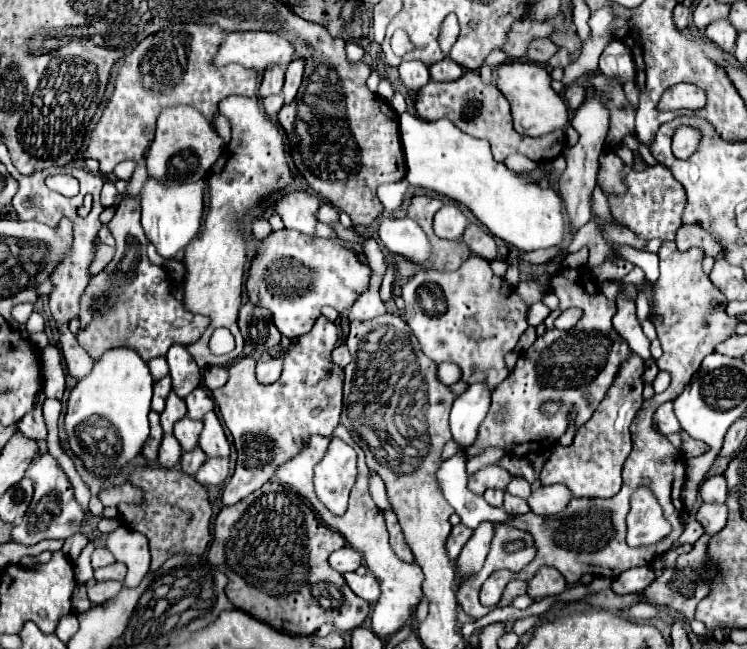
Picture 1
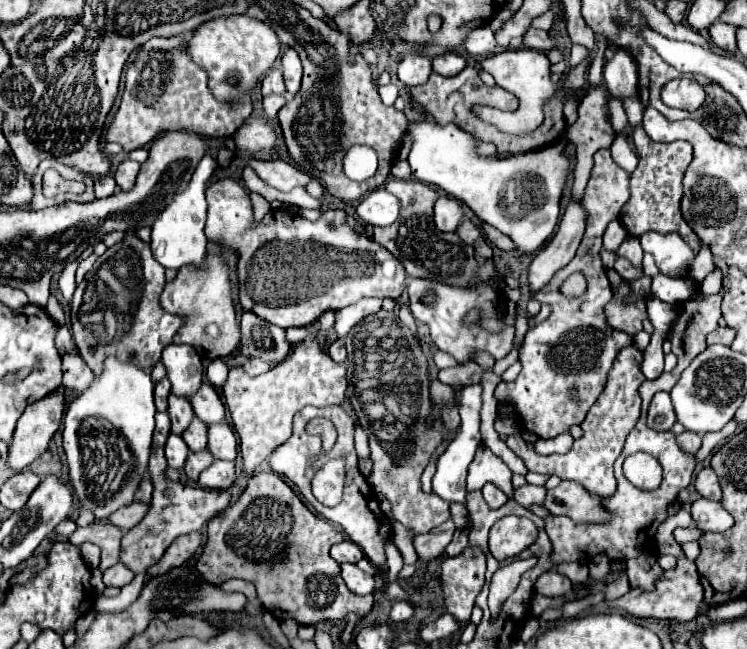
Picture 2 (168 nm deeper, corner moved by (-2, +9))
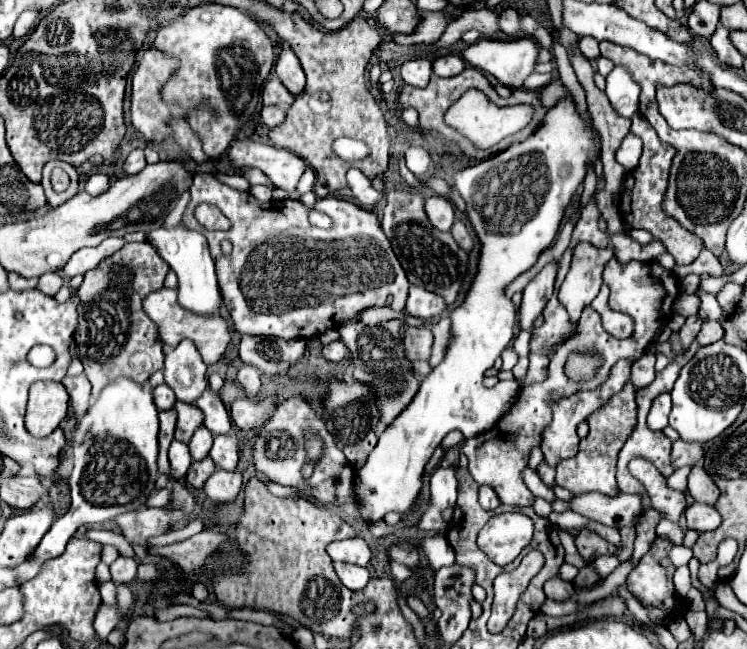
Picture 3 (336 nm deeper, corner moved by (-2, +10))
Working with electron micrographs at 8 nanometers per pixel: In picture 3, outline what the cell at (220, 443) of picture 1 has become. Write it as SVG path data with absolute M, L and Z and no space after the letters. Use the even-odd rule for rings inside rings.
M235 433L217 435L209 457L213 459L213 463L217 467L221 467L225 471L235 471L237 461L239 461L239 441L237 441Z

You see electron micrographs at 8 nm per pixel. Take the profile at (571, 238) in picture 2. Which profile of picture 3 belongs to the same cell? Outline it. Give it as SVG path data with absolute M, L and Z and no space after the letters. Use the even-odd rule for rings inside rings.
M551 263L541 269L541 273L525 287L523 291L523 303L519 309L519 329L531 331L533 321L543 313L549 297L553 295L553 283L555 283L557 263Z

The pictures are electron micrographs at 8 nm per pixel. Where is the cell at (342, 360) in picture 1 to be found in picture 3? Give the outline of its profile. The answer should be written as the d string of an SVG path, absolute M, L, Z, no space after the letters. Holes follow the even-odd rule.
M333 341L323 347L323 357L327 361L343 361L347 355L347 345L343 341Z

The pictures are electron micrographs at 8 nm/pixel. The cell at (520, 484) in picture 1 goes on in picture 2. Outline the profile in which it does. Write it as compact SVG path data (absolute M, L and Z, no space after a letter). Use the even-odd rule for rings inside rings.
M525 484L521 488L513 488L513 496L515 502L519 502L521 506L531 506L531 504L543 504L545 498L545 488L543 486L531 486Z

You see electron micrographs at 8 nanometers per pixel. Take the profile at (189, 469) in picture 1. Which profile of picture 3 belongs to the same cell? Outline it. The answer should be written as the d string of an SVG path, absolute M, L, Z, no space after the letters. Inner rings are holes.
M211 457L203 459L203 461L195 461L189 471L187 471L187 483L193 485L195 489L201 489L207 481L207 477L211 477L211 473L215 471L215 463L211 461Z

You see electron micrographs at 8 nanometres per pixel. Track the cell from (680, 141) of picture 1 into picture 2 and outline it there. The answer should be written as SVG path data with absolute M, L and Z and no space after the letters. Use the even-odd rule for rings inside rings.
M641 128L633 130L633 142L639 156L639 166L631 174L631 198L621 210L621 222L631 236L641 236L649 230L655 232L679 232L681 238L693 248L699 250L701 242L697 234L687 226L681 216L681 198L683 198L683 174L693 158L693 148L689 142L671 142L657 144Z

